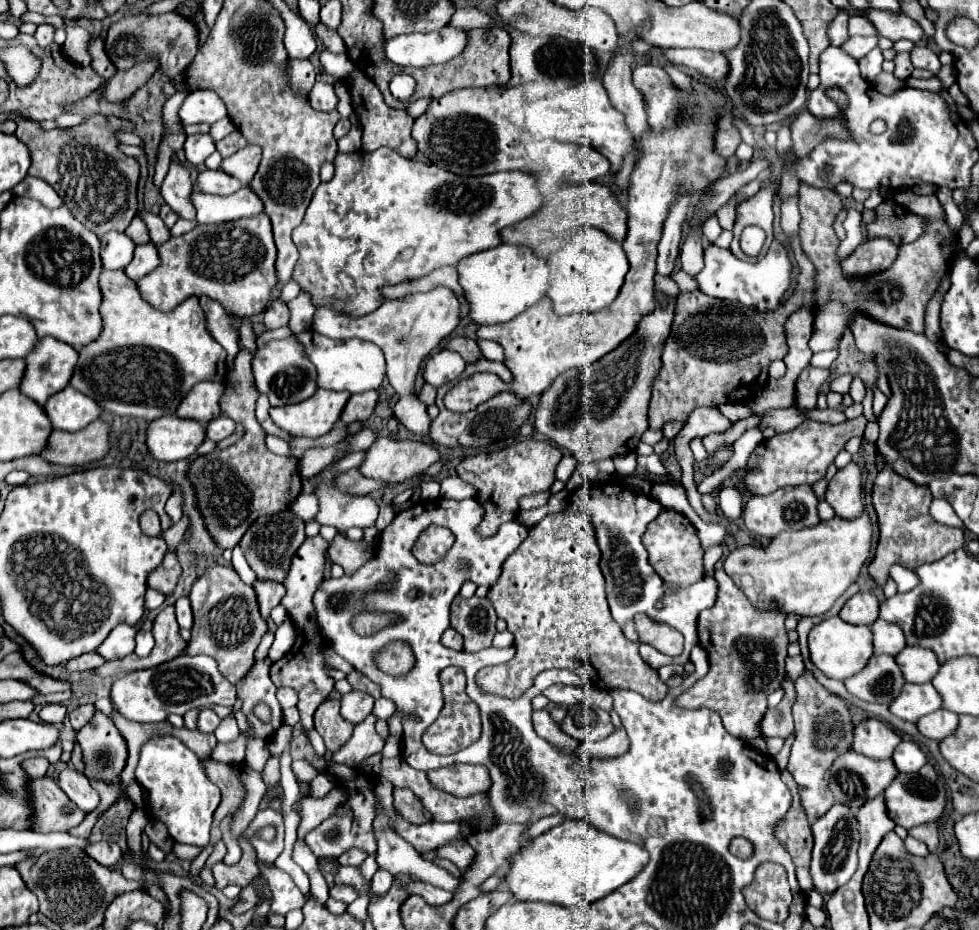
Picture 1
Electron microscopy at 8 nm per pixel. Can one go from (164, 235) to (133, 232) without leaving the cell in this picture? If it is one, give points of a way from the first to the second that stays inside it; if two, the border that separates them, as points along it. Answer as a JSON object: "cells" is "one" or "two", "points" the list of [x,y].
{"cells":"two","points":[[138,215],[145,221],[145,224],[149,229],[151,242]]}

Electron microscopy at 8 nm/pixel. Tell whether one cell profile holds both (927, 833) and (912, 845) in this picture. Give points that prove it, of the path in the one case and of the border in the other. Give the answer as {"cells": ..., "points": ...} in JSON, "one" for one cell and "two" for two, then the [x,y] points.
{"cells":"two","points":[[908,835],[911,835],[913,838],[916,838],[921,842],[924,842],[927,845],[927,848],[930,850],[930,853]]}

